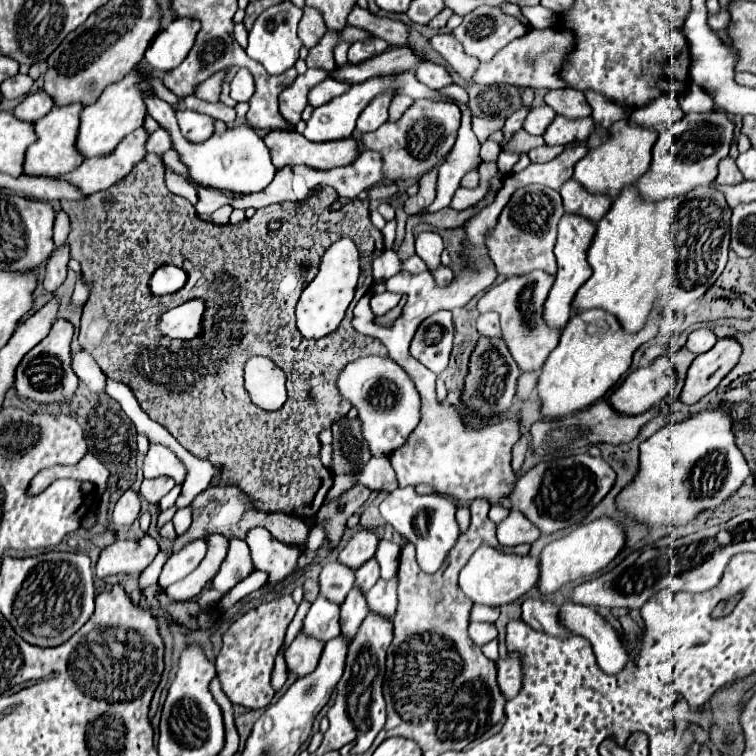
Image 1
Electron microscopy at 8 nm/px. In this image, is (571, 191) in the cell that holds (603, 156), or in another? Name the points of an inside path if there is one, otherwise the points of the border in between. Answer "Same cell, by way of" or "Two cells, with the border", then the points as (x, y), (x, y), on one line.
Two cells, with the border (572, 179), (576, 180), (587, 192), (593, 193), (594, 195), (604, 194), (605, 196), (610, 196), (614, 201)

